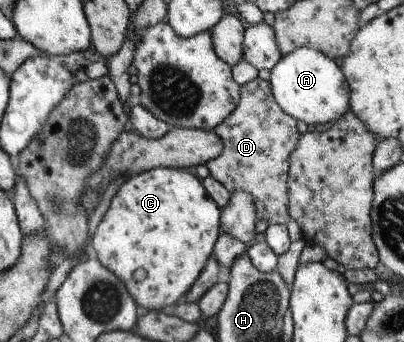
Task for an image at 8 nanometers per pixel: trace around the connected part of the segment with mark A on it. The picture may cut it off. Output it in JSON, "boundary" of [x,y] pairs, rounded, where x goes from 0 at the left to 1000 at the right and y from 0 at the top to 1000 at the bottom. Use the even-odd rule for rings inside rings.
{"boundary":[[[765,135],[733,140],[693,170],[671,199],[668,263],[693,316],[735,354],[762,363],[812,363],[842,351],[864,325],[866,251],[832,178]]]}

